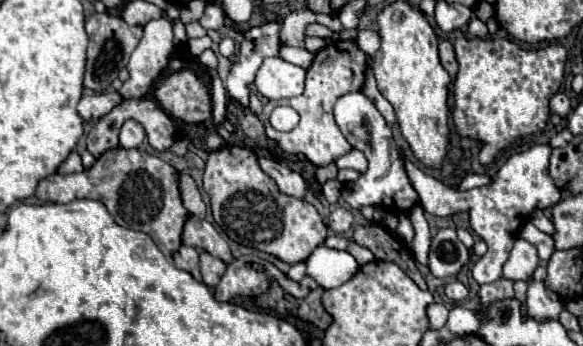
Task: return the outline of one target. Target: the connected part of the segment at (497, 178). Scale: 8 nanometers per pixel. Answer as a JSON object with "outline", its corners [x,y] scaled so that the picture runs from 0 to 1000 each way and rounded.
{"outline":[[[916,419],[899,442],[878,448],[864,471],[864,483],[847,506],[847,529],[840,529],[834,540],[816,540],[806,552],[786,552],[786,546],[758,535],[755,523],[748,523],[734,500],[727,500],[703,460],[696,460],[690,431],[686,431],[686,460],[693,471],[696,506],[710,540],[710,552],[717,558],[720,592],[727,598],[727,610],[734,610],[741,621],[755,621],[755,627],[765,627],[765,621],[775,621],[786,610],[806,616],[810,662],[837,708],[837,731],[830,743],[823,743],[810,777],[813,783],[810,801],[823,824],[844,818],[844,812],[861,801],[861,772],[871,754],[871,737],[875,737],[878,708],[882,708],[882,685],[889,679],[889,662],[902,645],[892,633],[909,627],[923,604],[943,604],[961,581],[961,546],[950,535],[950,517],[940,512],[943,448],[947,448],[943,419]]]}

